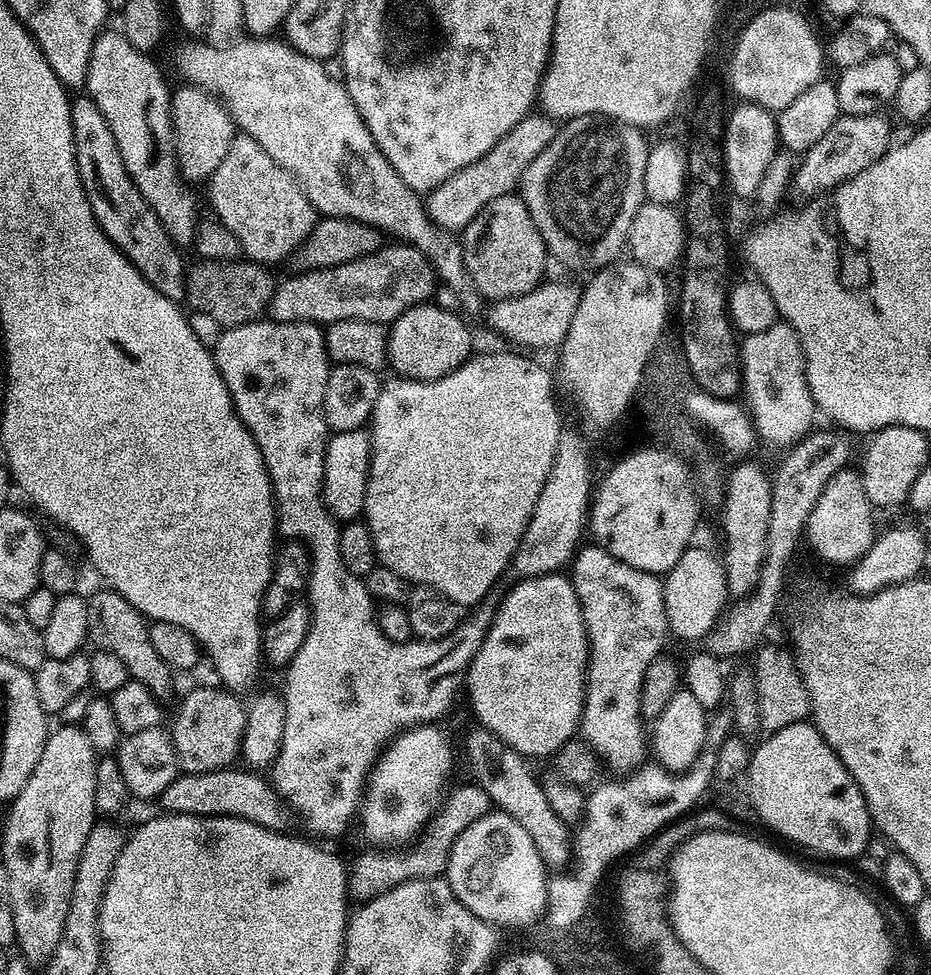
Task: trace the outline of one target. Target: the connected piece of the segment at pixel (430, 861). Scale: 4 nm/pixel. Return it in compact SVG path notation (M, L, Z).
M475 782L467 783L468 784L458 785L456 789L453 787L451 791L445 795L444 803L440 806L440 811L428 821L418 842L413 843L407 850L368 850L372 852L362 853L353 864L350 864L350 871L348 873L349 897L351 897L353 901L363 902L372 900L378 894L382 894L386 890L390 890L394 886L398 886L407 880L421 880L427 876L439 877L448 867L450 850L454 846L458 834L462 834L462 830L466 830L466 826L474 826L474 822L478 822L478 818L488 815L494 808L492 799L488 797L486 790L482 790L480 785Z

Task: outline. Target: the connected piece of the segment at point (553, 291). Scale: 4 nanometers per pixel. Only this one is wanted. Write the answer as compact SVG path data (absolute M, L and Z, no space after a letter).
M556 280L553 284L549 282L541 283L534 290L530 290L521 296L511 296L509 300L498 300L487 305L488 308L488 324L500 336L505 336L509 340L509 345L519 346L524 350L532 350L528 348L552 348L559 349L563 344L566 334L570 330L570 322L574 318L574 314L578 310L578 302L582 291L581 285L578 283L571 284L568 280Z

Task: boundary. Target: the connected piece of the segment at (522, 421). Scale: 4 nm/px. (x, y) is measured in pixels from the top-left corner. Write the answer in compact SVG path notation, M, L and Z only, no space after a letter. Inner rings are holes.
M516 350L508 351L512 352L492 352L489 356L473 355L465 360L462 367L454 369L440 380L385 379L380 385L378 402L374 402L370 421L372 457L362 519L374 538L376 559L383 567L394 570L394 574L402 574L402 578L406 578L412 585L438 590L458 606L479 605L491 593L488 591L499 582L500 575L509 571L512 555L518 550L522 534L534 514L538 494L542 494L542 486L546 486L546 478L554 466L562 431L560 408L556 405L551 374L538 361L531 360L528 357L531 355L521 354Z

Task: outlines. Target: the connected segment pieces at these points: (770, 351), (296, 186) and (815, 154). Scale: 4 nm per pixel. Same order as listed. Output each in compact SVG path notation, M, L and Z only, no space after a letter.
M778 322L762 334L744 336L738 344L740 370L742 373L742 396L746 401L747 413L759 439L766 445L777 444L781 450L799 444L818 417L818 409L806 382L806 362L802 342L789 324Z
M243 134L233 138L226 158L222 158L218 170L214 170L211 180L207 181L206 188L212 199L212 208L216 211L213 212L215 219L224 223L226 230L238 238L240 251L249 261L265 266L273 266L279 260L287 261L297 246L312 233L318 219L318 213L300 183L286 169L278 166L278 162L274 162L274 158L270 158L270 154L266 154L266 150L254 142L254 138Z
M884 114L870 116L845 116L841 115L822 134L819 142L814 142L808 152L799 157L791 187L800 198L815 198L831 192L839 184L844 184L850 178L862 174L874 162L878 162L887 154L892 140L892 124L884 117Z

